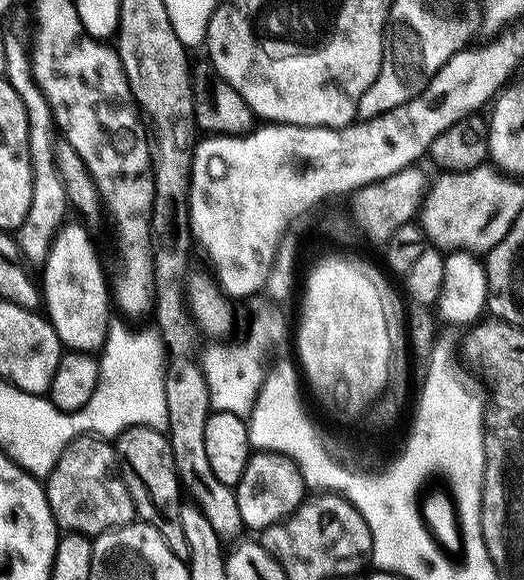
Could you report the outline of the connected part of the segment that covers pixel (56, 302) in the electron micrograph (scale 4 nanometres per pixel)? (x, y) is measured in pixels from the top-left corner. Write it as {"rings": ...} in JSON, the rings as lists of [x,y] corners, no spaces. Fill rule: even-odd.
{"rings":[[[69,221],[61,226],[56,234],[48,256],[42,262],[44,267],[44,282],[42,278],[42,300],[47,306],[46,316],[51,322],[54,332],[60,337],[61,347],[72,352],[96,352],[103,347],[107,340],[109,323],[114,318],[114,302],[110,297],[110,282],[104,279],[104,266],[96,255],[96,246],[88,235],[88,230],[79,221]]]}

